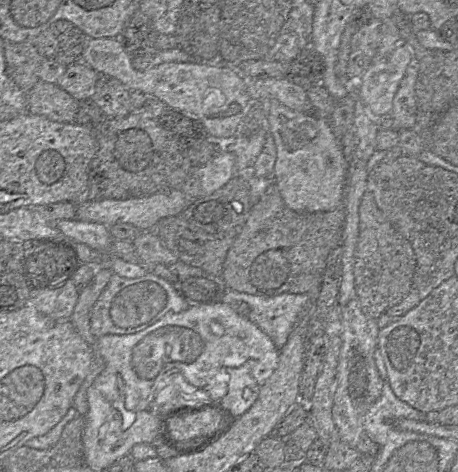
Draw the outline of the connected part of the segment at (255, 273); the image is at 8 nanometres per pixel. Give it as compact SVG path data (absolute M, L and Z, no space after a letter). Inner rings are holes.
M271 184L252 206L240 235L227 253L222 272L227 288L258 296L307 294L316 303L329 255L339 244L343 246L344 222L343 206L325 212L291 210L277 185Z

